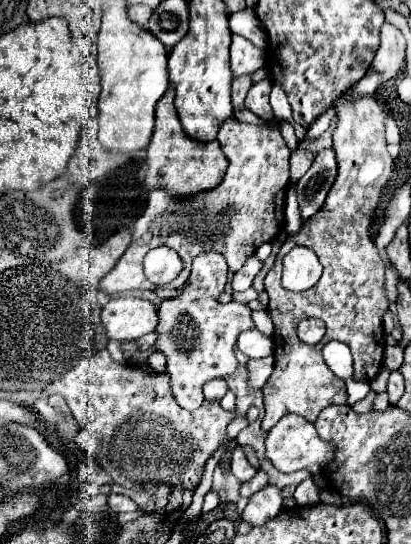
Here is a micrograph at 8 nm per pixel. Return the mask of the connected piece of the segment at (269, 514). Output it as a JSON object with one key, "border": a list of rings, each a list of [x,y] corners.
{"border":[[[267,485],[265,489],[257,491],[249,499],[245,511],[241,513],[241,521],[249,523],[253,527],[263,525],[263,523],[267,523],[269,519],[275,519],[281,513],[281,503],[283,503],[281,489]]]}

